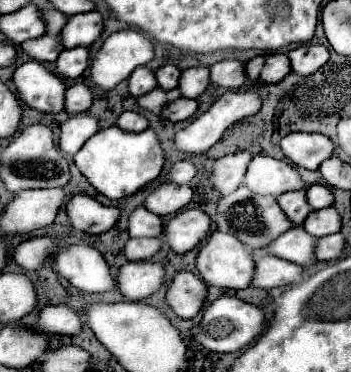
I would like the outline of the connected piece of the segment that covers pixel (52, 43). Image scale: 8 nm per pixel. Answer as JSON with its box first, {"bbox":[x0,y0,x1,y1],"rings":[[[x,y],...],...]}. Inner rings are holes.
{"bbox":[21,35,63,61],"rings":[[[43,35],[37,39],[29,39],[25,43],[21,43],[21,49],[35,61],[55,61],[57,55],[63,51],[59,37],[51,37],[51,35]]]}

